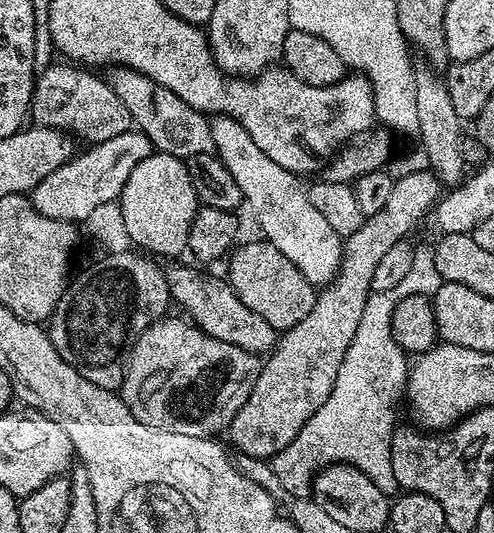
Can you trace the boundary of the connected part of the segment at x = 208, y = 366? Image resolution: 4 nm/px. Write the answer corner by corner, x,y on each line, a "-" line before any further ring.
165,315
155,321
131,346
124,371
124,383
118,390
120,398
126,407
130,407
134,419
146,423
146,427
158,427
158,431
174,431
174,435
215,438
227,430
234,415
238,415
242,403
246,403
252,394
262,368
261,358
242,347
236,347
234,343
224,343
222,339
206,335
199,325
183,316
172,316

